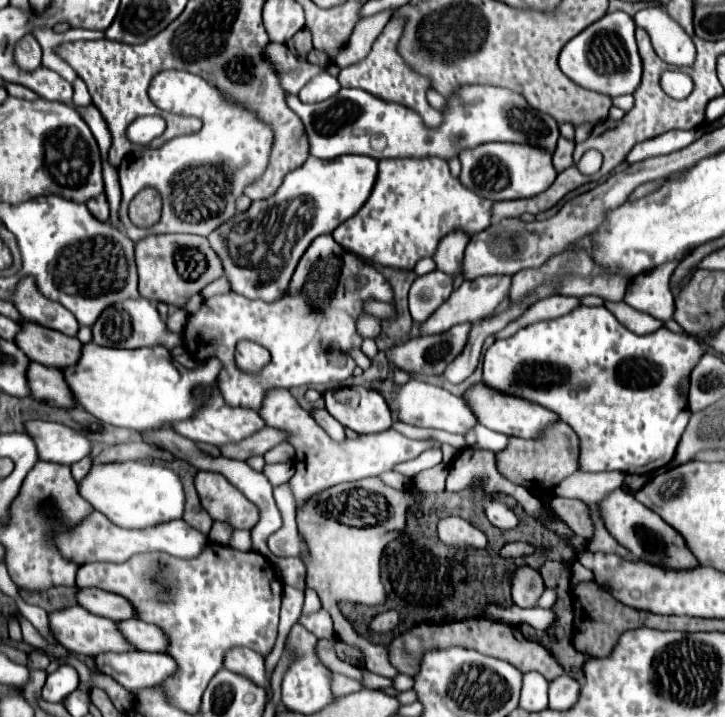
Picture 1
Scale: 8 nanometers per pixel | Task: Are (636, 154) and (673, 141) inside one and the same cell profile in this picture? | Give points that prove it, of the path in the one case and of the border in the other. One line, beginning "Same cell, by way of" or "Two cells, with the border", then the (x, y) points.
Same cell, by way of (655, 147)

